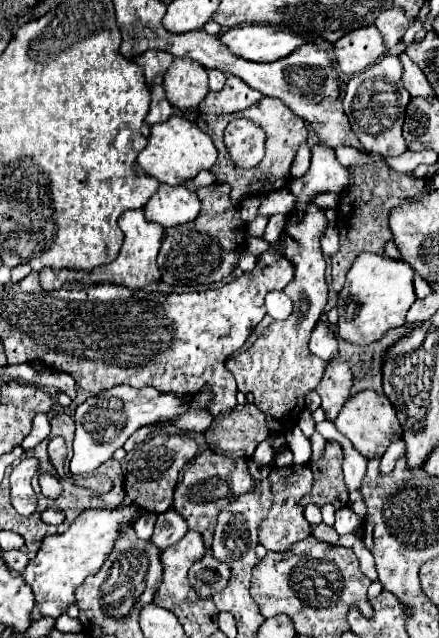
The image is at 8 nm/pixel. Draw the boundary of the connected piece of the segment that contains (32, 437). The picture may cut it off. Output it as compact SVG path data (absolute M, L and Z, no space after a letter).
M37 414L33 420L33 430L29 432L29 436L23 440L23 450L29 450L33 446L37 446L41 440L45 440L49 436L49 416L47 414Z

